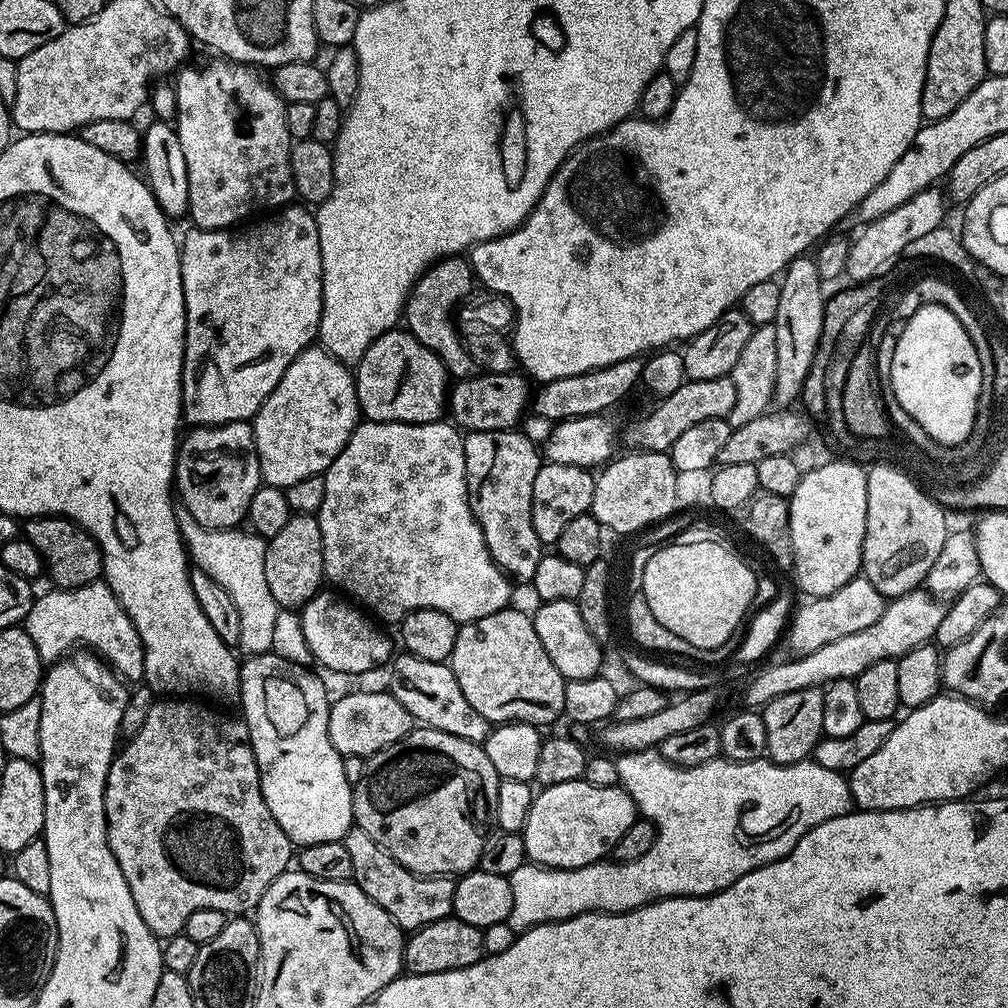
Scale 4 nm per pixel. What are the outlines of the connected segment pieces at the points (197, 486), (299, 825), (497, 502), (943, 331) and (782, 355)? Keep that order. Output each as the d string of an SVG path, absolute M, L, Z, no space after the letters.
M231 420L229 424L196 426L191 431L176 449L174 488L178 500L202 527L235 529L245 523L250 498L262 487L252 424L247 420Z
M271 651L249 655L240 664L240 695L238 704L244 707L242 719L248 725L248 737L260 771L262 798L270 806L270 814L291 838L293 845L317 844L343 840L353 827L352 790L344 769L344 757L334 750L328 729L330 695L328 688L303 664L286 662L286 658L273 656Z
M520 430L469 432L464 436L464 453L468 505L482 530L482 538L486 540L492 561L513 581L530 582L542 555L542 545L538 534L534 534L534 522L530 514L530 502L534 498L534 477L537 476L542 463L541 449L530 437L523 436Z
M923 304L912 317L903 321L900 337L890 348L888 380L891 395L918 422L926 434L937 444L957 444L966 438L971 424L972 413L976 411L976 399L982 386L982 364L978 362L978 351L970 340L970 335L962 328L958 318L940 305Z
M811 255L795 256L782 273L780 280L782 295L778 301L775 322L778 340L778 370L776 371L774 404L777 409L787 409L799 401L800 387L803 386L806 374L810 370L810 362L814 362L814 350L818 350L824 321L826 291L824 292L823 287L825 288L825 285L818 274L818 266Z

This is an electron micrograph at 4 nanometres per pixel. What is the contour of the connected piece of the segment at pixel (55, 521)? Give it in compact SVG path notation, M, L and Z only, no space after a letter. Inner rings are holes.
M46 516L27 521L28 529L23 529L23 539L29 540L44 559L44 572L53 580L56 588L77 588L95 584L101 579L104 559L95 538L82 526L65 516Z

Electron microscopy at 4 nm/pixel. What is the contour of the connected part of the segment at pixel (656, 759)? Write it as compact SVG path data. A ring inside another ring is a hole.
M653 750L650 752L623 753L616 760L616 765L622 774L622 787L628 791L630 798L636 803L637 813L643 819L651 820L656 825L657 834L654 846L642 858L635 860L633 864L597 862L590 866L582 866L581 868L544 868L541 864L526 862L522 866L518 866L518 870L514 870L514 874L508 877L510 890L514 890L514 906L510 906L510 918L507 920L511 928L515 930L533 928L539 924L549 924L550 922L558 922L566 918L581 916L587 912L629 912L635 908L640 908L643 904L651 904L654 900L666 900L670 896L713 896L715 892L720 892L724 888L729 888L734 882L738 882L738 878L742 878L746 874L750 874L754 870L758 870L762 866L766 866L770 862L780 860L786 854L790 854L790 850L794 850L796 843L807 834L810 828L818 826L830 818L844 816L848 812L853 811L854 808L852 791L848 785L845 773L826 770L826 766L818 766L815 760L811 758L800 760L796 764L773 764L767 758L751 760L750 762L717 758L706 762L702 766L678 768L675 764L666 762L660 756L659 751Z

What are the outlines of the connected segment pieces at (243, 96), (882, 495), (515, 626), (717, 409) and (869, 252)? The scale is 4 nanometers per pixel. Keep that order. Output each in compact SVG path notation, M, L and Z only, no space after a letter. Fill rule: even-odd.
M216 58L216 61L213 64L204 64L201 68L188 68L189 66L184 66L175 73L174 76L174 87L177 94L177 114L174 121L174 127L176 133L178 134L178 142L182 142L182 154L186 158L186 178L190 178L190 202L188 203L188 216L190 220L193 220L191 223L198 228L205 228L206 230L218 230L219 228L231 229L233 226L239 225L236 224L239 220L244 220L247 216L252 216L255 212L264 212L267 208L272 208L271 210L283 210L293 203L297 199L296 187L294 186L294 178L292 177L292 171L290 170L290 154L292 153L293 138L290 134L290 130L286 130L286 101L280 97L279 92L276 91L275 87L271 83L268 84L259 76L261 73L257 71L255 67L246 65L246 64L237 64L235 62L229 62L223 58Z
M877 462L867 469L866 534L860 559L862 575L874 586L874 590L886 598L917 591L927 581L930 566L934 566L950 531L948 520L944 517L947 516L945 509L935 504L915 479L912 481L906 473L890 465L888 462Z
M509 606L486 618L460 624L450 667L454 678L458 678L458 686L462 686L462 694L466 694L466 702L493 726L516 720L545 726L564 716L564 675L550 662L550 654L542 647L527 611L519 612L515 606Z
M730 378L722 380L688 380L674 394L659 401L641 420L632 420L622 428L622 444L625 449L641 452L668 452L678 442L678 437L697 422L710 418L725 419L734 406L734 384Z
M933 186L914 194L910 202L898 206L890 214L886 214L877 220L867 221L864 228L853 239L848 246L848 264L846 267L847 279L852 282L863 282L866 280L875 280L877 278L887 277L887 272L891 270L892 263L896 259L900 260L904 255L908 242L916 241L934 230L936 227L945 223L944 204L946 205L946 196L943 191L939 192L939 187Z

